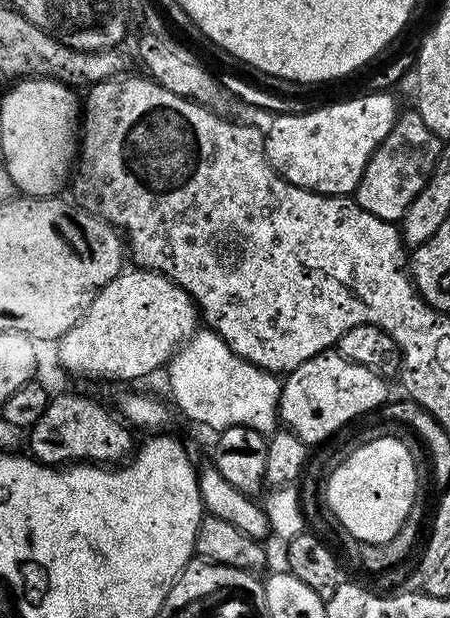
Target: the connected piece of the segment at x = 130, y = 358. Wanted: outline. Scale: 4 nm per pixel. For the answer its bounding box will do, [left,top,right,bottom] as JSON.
[57,269,201,379]

